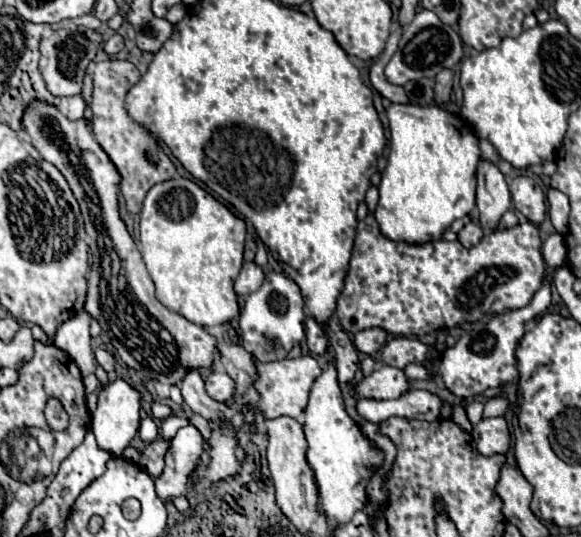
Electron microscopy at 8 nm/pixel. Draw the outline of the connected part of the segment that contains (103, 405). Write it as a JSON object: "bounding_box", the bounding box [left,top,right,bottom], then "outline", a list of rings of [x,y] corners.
{"bounding_box":[91,378,141,456],"outline":[[[123,378],[99,386],[99,400],[97,400],[97,410],[93,412],[93,426],[91,426],[99,448],[111,452],[113,456],[121,456],[123,448],[129,446],[133,436],[137,434],[141,420],[139,412],[141,412],[141,392]]]}

